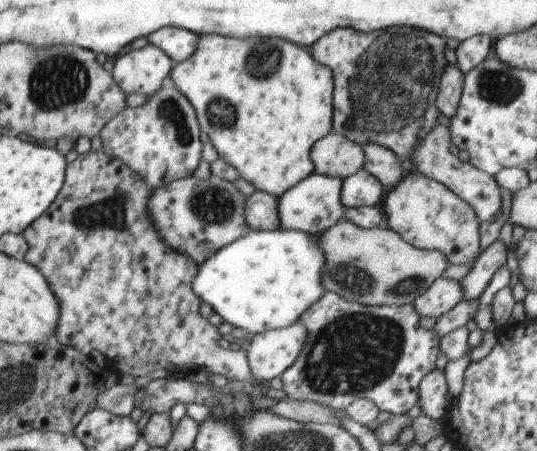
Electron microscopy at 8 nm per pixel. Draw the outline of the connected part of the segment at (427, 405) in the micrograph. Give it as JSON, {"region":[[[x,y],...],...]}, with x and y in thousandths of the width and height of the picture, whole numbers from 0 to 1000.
{"region":[[[810,816],[801,829],[795,829],[778,858],[778,894],[784,898],[786,918],[810,931],[827,925],[838,898],[829,885],[832,865],[825,823]]]}

